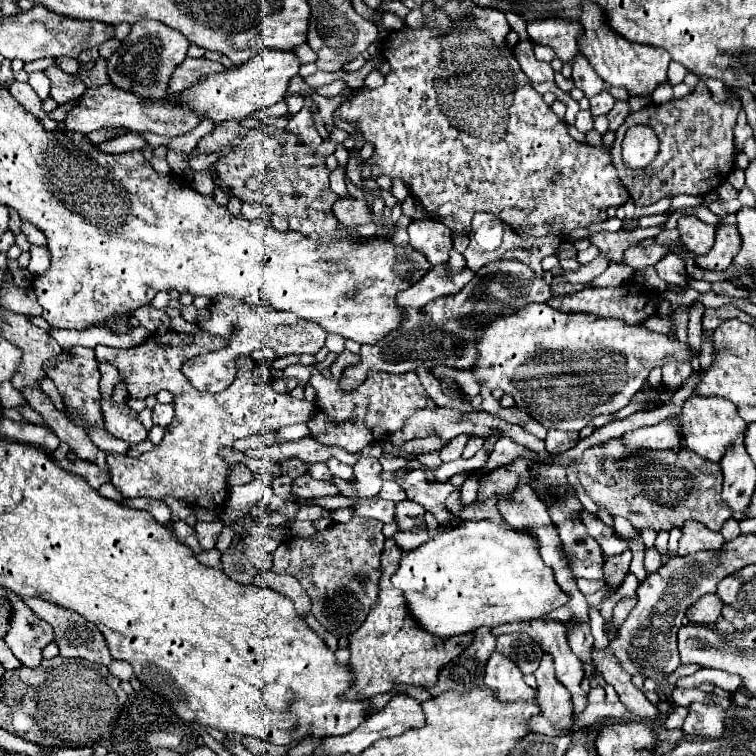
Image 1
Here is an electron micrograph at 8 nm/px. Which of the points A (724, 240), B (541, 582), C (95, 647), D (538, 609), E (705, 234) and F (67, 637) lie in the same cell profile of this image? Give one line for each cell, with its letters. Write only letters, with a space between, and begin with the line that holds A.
A
B D
C F
E

